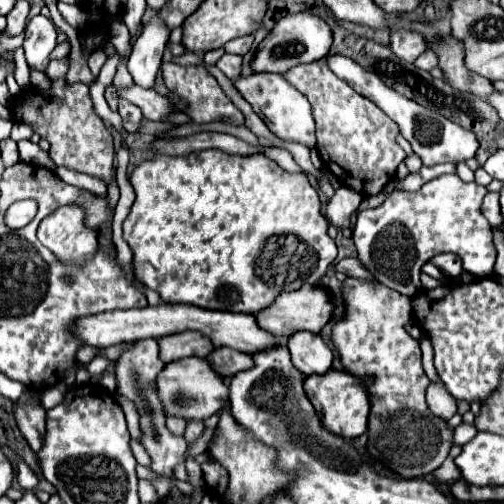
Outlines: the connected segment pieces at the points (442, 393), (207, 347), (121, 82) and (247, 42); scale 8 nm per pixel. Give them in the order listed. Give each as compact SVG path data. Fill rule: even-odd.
M429 383L427 405L441 419L451 419L457 413L457 401L453 399L453 395L449 395L449 391L443 383L441 383L441 387L437 387L437 383Z
M183 331L183 333L167 335L167 337L161 337L157 343L161 347L163 363L171 363L183 357L207 357L213 351L211 341L197 331Z
M129 53L125 55L125 59L123 59L123 63L119 65L119 69L117 69L117 73L115 73L115 79L113 79L113 85L115 85L117 89L127 89L127 87L131 87L131 85L133 85L133 79L131 79L131 75L129 75L127 67L125 67L127 57L129 57Z
M251 35L237 37L237 39L229 41L229 43L225 43L225 51L227 51L227 53L235 53L235 55L245 55L245 53L249 51L251 43L253 43L253 37L251 37Z

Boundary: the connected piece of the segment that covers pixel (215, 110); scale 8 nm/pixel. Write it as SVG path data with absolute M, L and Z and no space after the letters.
M163 61L161 63L161 73L163 73L163 81L169 87L169 91L175 93L177 97L181 97L187 103L183 111L193 119L193 123L211 123L211 121L215 121L219 117L231 117L233 125L243 125L245 123L239 109L223 93L221 85L205 69L205 65L177 65L173 61Z

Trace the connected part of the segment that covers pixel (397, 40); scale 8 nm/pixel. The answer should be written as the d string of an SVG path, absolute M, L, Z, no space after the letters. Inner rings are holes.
M401 31L391 35L391 51L409 63L413 63L423 51L429 49L429 43L421 41L421 35L415 31Z

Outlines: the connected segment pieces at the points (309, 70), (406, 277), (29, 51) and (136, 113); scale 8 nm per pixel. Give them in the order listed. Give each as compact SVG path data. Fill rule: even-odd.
M325 59L293 67L285 73L285 79L309 99L309 103L313 107L313 119L317 125L317 151L321 155L323 165L343 185L347 185L347 187L363 193L365 197L369 197L369 195L377 195L389 183L389 179L395 179L397 165L405 159L405 151L395 141L399 127L379 107L375 107L373 101L369 101L367 97L361 97L345 81L335 77L333 71L327 67Z
M441 175L427 181L419 191L393 191L385 197L379 207L363 209L357 213L357 223L353 229L353 241L359 253L359 261L377 277L379 283L399 291L401 295L413 297L421 291L419 273L421 267L439 253L455 253L463 261L463 269L475 277L491 277L495 265L495 247L491 241L491 225L481 215L481 199L487 189L477 183L465 183L457 175Z
M43 15L31 17L25 27L25 43L23 43L29 67L45 71L49 63L49 53L55 49L55 45L57 45L57 29L53 21Z
M121 99L121 101L119 101L119 115L121 115L123 119L135 123L135 121L141 119L141 109L139 109L137 105L127 103L127 99Z

